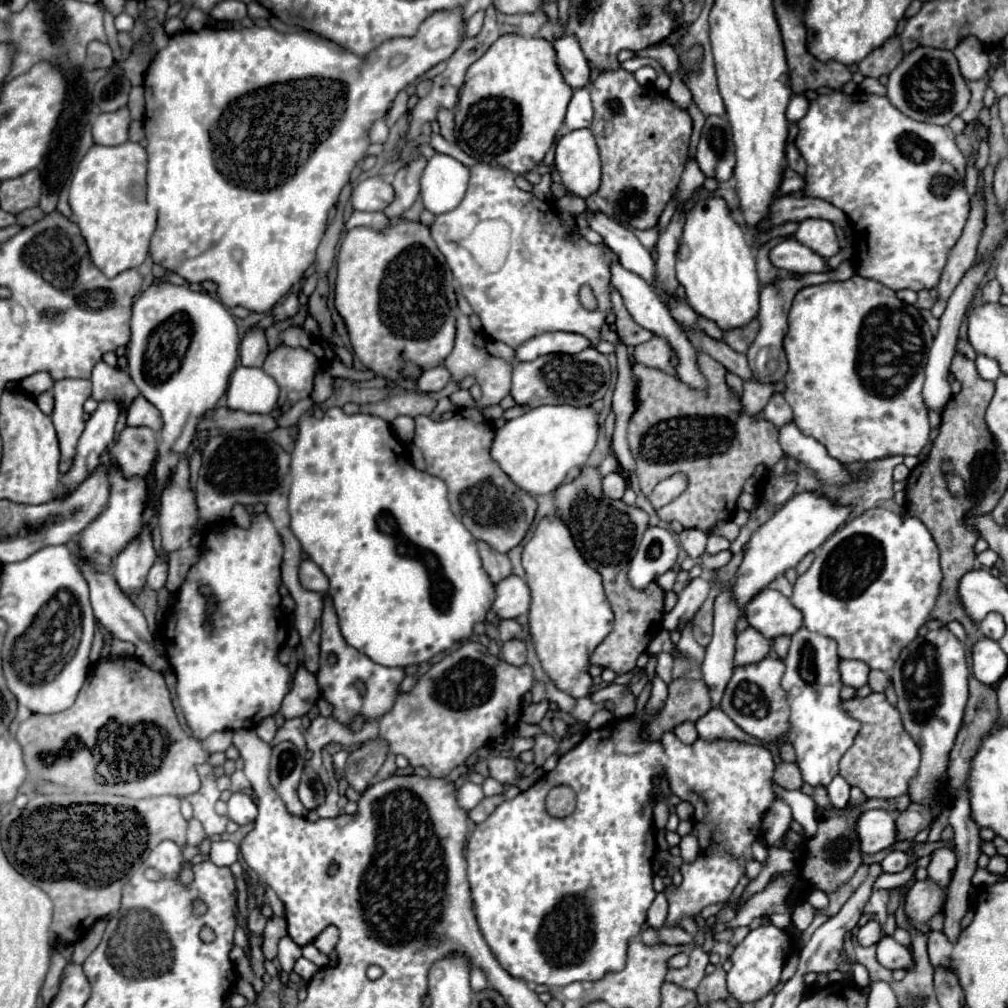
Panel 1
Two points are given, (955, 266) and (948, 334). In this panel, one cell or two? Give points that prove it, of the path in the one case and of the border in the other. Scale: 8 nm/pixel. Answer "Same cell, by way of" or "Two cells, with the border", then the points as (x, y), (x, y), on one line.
Two cells, with the border (939, 319), (944, 314), (949, 297), (954, 293), (956, 286), (975, 263)

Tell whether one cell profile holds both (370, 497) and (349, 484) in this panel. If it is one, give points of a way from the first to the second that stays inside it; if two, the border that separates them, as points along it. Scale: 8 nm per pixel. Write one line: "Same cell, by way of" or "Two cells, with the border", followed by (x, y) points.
Same cell, by way of (360, 492)

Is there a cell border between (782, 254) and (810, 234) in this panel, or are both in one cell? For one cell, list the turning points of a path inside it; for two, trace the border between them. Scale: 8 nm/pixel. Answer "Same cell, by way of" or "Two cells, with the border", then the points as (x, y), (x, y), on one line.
Two cells, with the border (793, 237), (798, 242), (804, 244), (804, 246), (808, 246), (808, 248), (820, 254), (820, 256), (829, 258)

